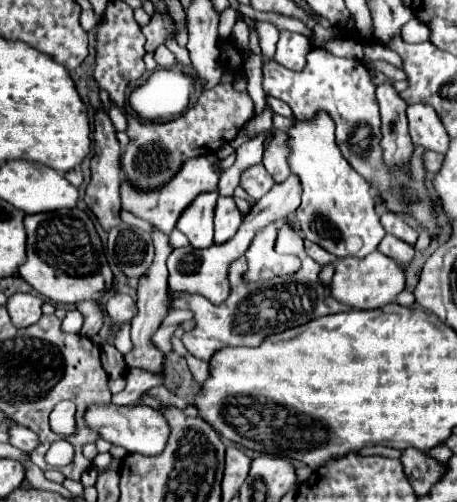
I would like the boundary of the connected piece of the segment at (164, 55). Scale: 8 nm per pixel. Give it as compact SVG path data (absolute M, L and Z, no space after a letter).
M161 45L161 47L155 51L155 61L157 61L159 67L169 69L171 65L175 65L175 55L171 55L165 45Z

